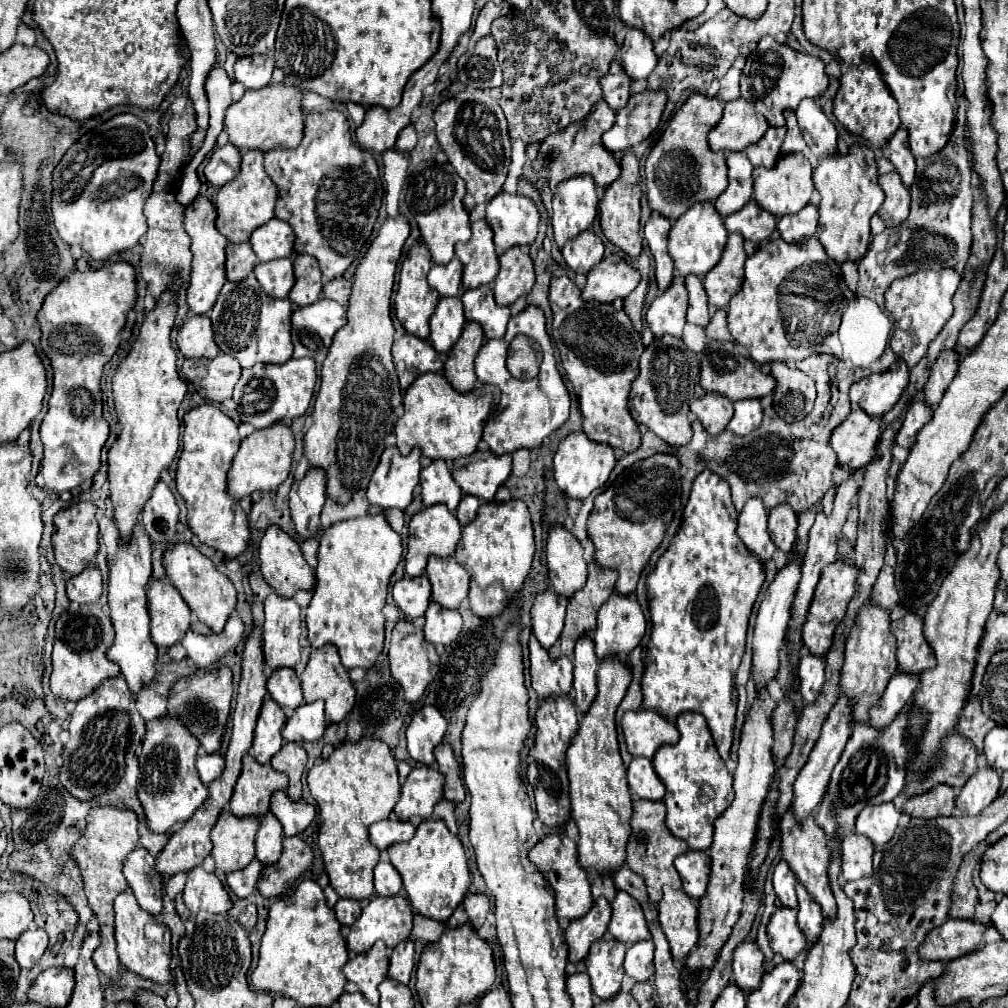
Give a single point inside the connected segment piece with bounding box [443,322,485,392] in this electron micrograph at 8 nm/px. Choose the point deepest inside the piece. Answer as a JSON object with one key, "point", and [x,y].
{"point":[460,365]}

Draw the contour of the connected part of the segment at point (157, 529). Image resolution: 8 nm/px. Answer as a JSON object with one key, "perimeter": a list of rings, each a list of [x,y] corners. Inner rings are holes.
{"perimeter":[[[159,482],[147,500],[141,522],[151,542],[169,544],[177,538],[177,522],[179,522],[179,506],[175,502],[173,492],[167,484]]]}

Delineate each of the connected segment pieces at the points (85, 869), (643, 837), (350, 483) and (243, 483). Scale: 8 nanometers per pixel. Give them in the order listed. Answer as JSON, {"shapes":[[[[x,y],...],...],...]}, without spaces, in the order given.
{"shapes":[[[[93,808],[87,816],[87,830],[83,838],[71,850],[71,856],[77,860],[83,880],[85,880],[85,894],[89,898],[89,906],[101,924],[101,930],[99,930],[101,944],[93,952],[93,962],[115,984],[119,982],[121,962],[117,956],[115,940],[113,940],[113,900],[117,898],[117,894],[125,892],[125,888],[129,886],[125,884],[123,862],[125,862],[125,856],[129,856],[129,852],[137,848],[137,842],[139,842],[137,826],[139,826],[139,820],[135,812],[117,810],[117,808]]],[[[635,800],[633,802],[633,816],[631,816],[631,836],[627,842],[627,860],[625,864],[641,874],[645,878],[647,884],[647,892],[649,892],[649,900],[653,904],[657,904],[661,900],[661,888],[665,884],[673,886],[673,888],[681,888],[681,876],[673,866],[673,860],[679,854],[685,854],[689,848],[683,840],[675,838],[669,828],[665,826],[665,814],[667,808],[663,802],[651,802],[651,800]]],[[[403,214],[397,218],[387,216],[381,224],[377,238],[355,270],[347,324],[335,334],[321,366],[321,388],[313,404],[313,424],[305,434],[305,456],[311,466],[319,466],[327,472],[327,494],[339,504],[347,504],[355,490],[367,488],[379,464],[379,456],[385,450],[385,436],[395,428],[401,388],[391,360],[395,328],[389,300],[409,230],[409,220]]],[[[271,424],[269,428],[255,430],[251,436],[243,438],[239,452],[227,472],[227,490],[235,500],[253,494],[255,490],[275,490],[291,470],[291,454],[295,448],[293,432],[287,424]]]]}

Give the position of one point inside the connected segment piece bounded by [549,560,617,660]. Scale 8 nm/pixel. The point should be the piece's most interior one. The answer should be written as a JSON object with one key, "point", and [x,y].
{"point":[582,610]}

